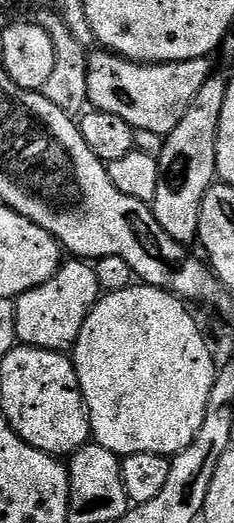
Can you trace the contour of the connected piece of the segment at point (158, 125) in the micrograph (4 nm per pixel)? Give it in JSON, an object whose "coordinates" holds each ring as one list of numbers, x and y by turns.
{"coordinates":[[98,48,87,57,88,64,88,98,87,103,93,109,100,112,108,112,112,116,120,116,124,124,128,124,131,130,143,130,144,132,156,132,163,136,170,134,180,120,184,120,184,112,188,112,188,104,196,100,196,92,204,88,206,81,210,79,212,67,209,57,196,60,184,60,183,62,159,62,157,64,143,64,129,62,118,54,112,54,105,48]]}

